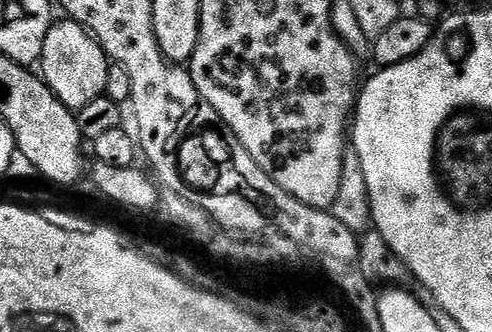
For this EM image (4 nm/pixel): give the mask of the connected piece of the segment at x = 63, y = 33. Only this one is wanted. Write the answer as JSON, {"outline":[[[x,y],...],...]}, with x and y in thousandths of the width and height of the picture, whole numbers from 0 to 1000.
{"outline":[[[144,57],[128,60],[116,60],[93,105],[93,142],[85,142],[77,208],[102,274],[126,298],[134,325],[152,334],[211,289],[224,187],[211,145],[169,75]]]}

